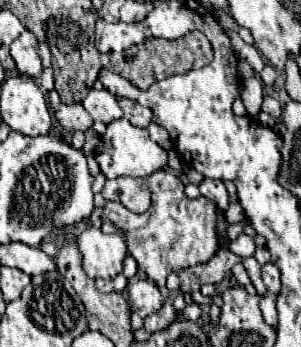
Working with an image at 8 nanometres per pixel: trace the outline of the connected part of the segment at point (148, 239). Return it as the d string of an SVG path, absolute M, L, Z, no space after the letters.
M167 169L155 171L147 181L151 189L151 206L147 213L135 215L131 211L118 211L127 209L120 203L111 201L107 201L103 211L105 211L105 217L113 221L117 229L125 231L129 255L137 259L139 269L143 269L147 277L157 283L162 296L167 298L170 291L166 287L166 281L171 271L205 263L219 249L219 241L215 233L217 207L205 197L189 199L183 193L181 179Z

